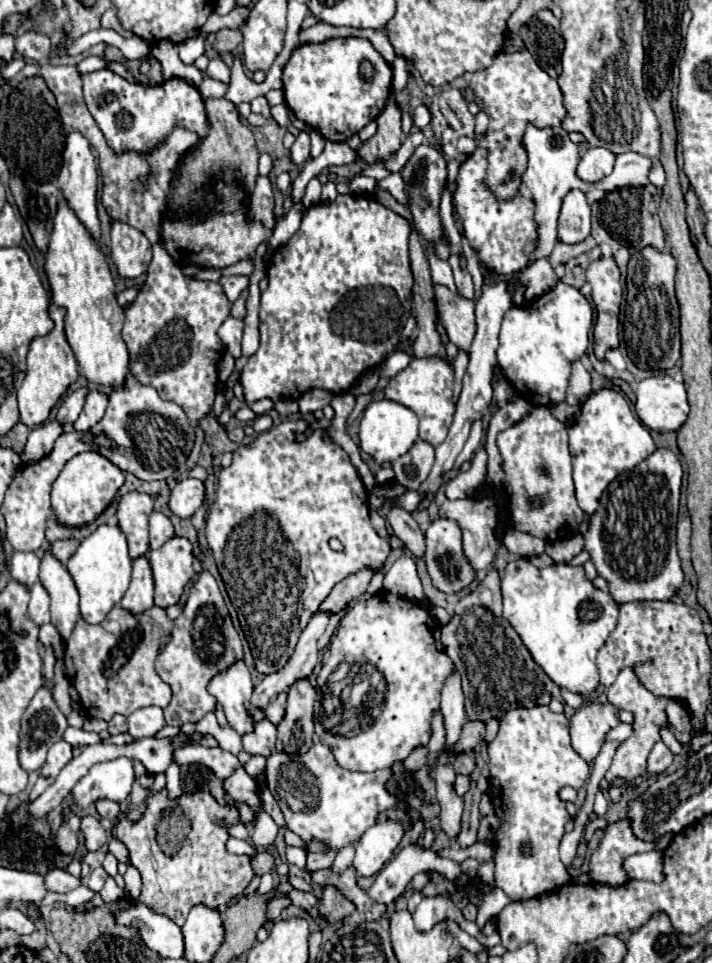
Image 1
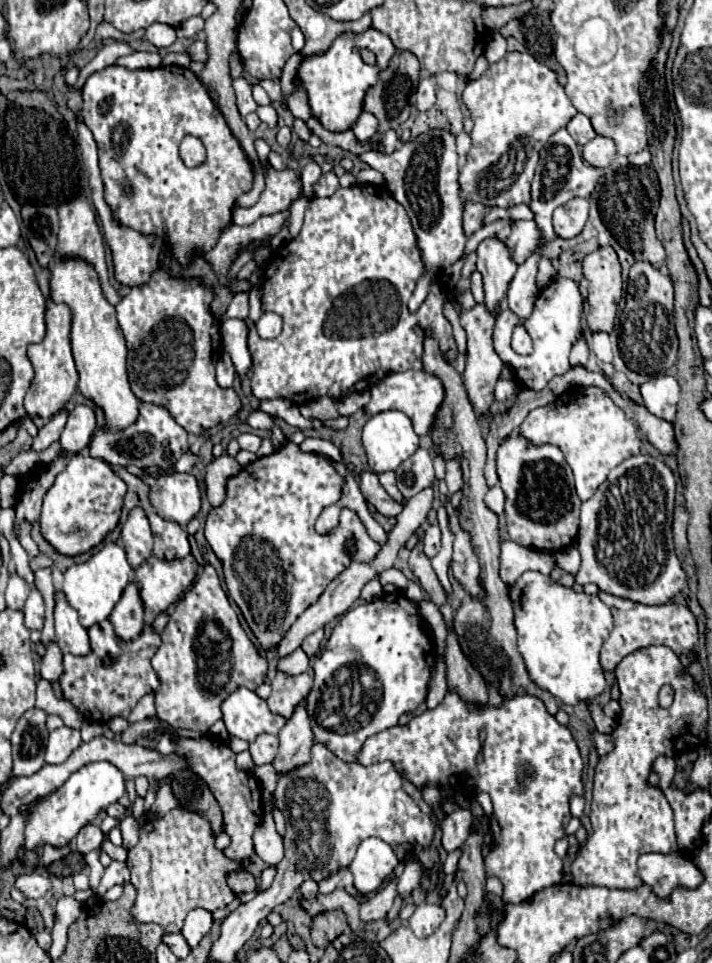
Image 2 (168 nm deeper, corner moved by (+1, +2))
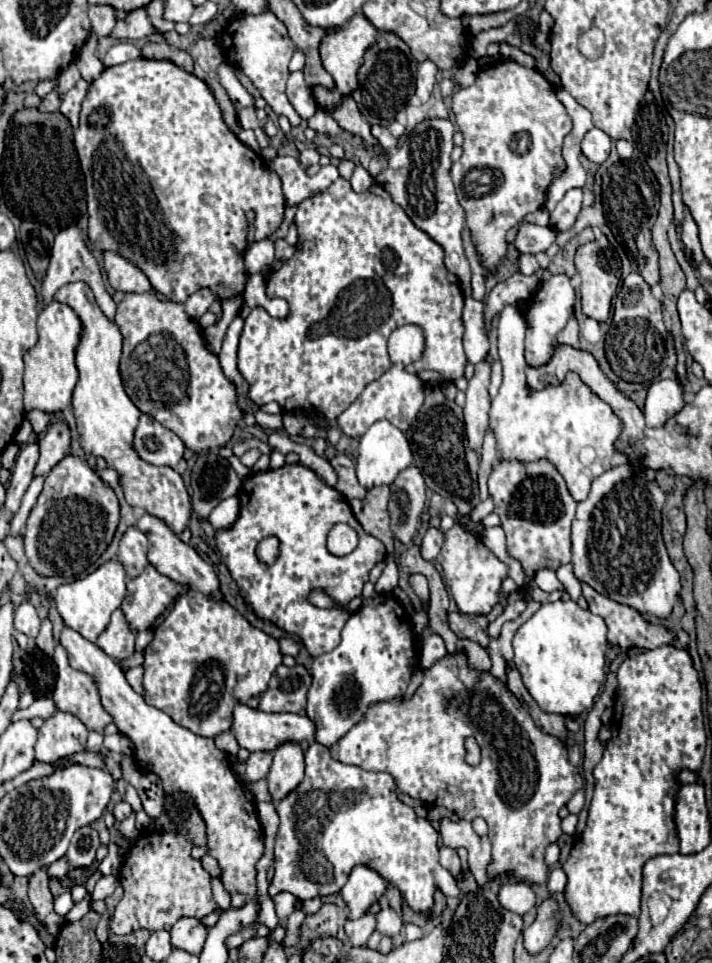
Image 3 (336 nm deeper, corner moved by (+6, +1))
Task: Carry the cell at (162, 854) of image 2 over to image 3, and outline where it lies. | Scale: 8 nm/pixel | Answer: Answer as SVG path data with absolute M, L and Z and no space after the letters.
M151 832L141 836L139 844L131 848L119 874L125 896L111 918L111 930L115 934L131 934L139 928L171 930L183 916L203 918L217 908L209 884L211 876L203 870L199 860L191 858L191 848L193 844L183 834Z

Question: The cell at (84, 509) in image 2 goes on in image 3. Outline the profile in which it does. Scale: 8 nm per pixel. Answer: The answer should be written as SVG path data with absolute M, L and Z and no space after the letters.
M65 456L45 476L45 486L27 518L23 540L25 540L25 556L29 560L29 566L33 566L33 570L45 578L47 576L65 576L65 578L79 576L89 568L89 564L97 562L99 556L107 550L107 546L113 540L117 522L119 522L119 502L115 492L101 482L99 474L87 462L83 462L77 456Z

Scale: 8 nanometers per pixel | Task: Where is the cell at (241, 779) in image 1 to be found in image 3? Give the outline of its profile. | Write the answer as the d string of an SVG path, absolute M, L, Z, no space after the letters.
M63 628L61 632L61 644L67 648L69 652L69 664L75 668L75 670L81 670L81 672L87 672L89 676L93 676L95 684L97 684L97 690L99 690L99 696L101 696L101 706L111 714L113 718L113 724L119 728L121 734L129 736L133 746L135 746L135 760L141 768L153 772L161 784L163 784L163 790L165 790L165 796L169 794L175 794L175 792L185 792L191 796L191 800L195 802L203 822L205 822L205 828L207 828L207 852L219 862L219 868L221 868L221 882L225 886L227 892L239 892L245 896L245 902L255 902L257 900L257 862L259 858L263 856L265 852L265 838L263 838L263 830L261 830L261 824L257 820L257 810L255 810L255 804L253 802L247 802L245 798L245 788L237 782L237 778L233 776L231 772L231 762L227 758L227 754L223 754L215 742L211 738L201 738L189 730L185 730L183 726L175 724L165 712L145 704L143 696L137 694L129 682L125 680L125 674L121 670L121 666L109 658L101 648L97 648L97 644L85 640L81 634L77 634L75 630L69 630L69 628Z

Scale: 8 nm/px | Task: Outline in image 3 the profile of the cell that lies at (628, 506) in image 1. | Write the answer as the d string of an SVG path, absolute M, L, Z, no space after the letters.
M629 464L611 468L597 476L591 484L587 500L577 504L577 514L573 520L571 542L573 542L573 572L581 582L587 582L599 594L637 610L643 616L653 616L659 620L669 618L675 600L679 598L681 580L679 572L673 568L663 538L661 538L661 508L665 504L665 494L655 482L655 472L647 470L643 474L633 474Z

